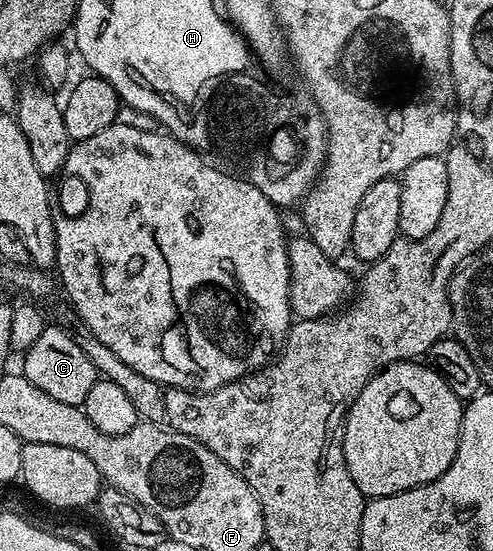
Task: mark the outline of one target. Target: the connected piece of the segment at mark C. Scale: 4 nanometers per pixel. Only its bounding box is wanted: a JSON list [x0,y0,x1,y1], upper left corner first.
[23,324,99,407]

